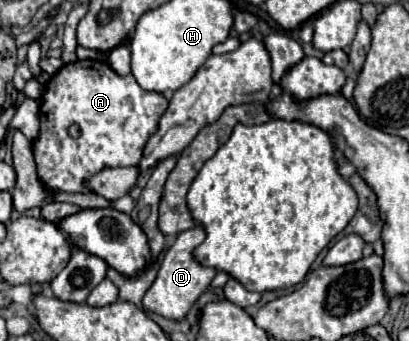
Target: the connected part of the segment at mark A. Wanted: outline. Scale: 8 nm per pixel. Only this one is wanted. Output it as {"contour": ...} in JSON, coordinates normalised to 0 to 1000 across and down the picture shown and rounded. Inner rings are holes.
{"contour":[[[188,176],[178,188],[159,188],[125,235],[110,246],[105,305],[100,305],[100,393],[81,416],[86,475],[95,522],[110,534],[120,557],[159,557],[159,563],[213,563],[208,528],[252,499],[281,487],[330,487],[350,457],[350,428],[384,381],[384,358],[408,317],[408,287],[394,270],[350,264],[320,217],[291,223],[247,176]],[[174,364],[198,370],[198,399],[174,405],[164,375]]]}

